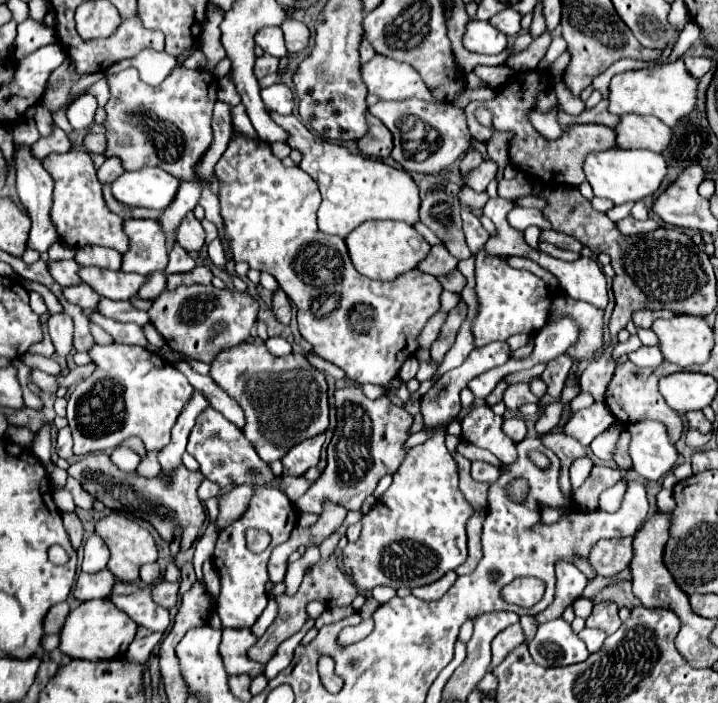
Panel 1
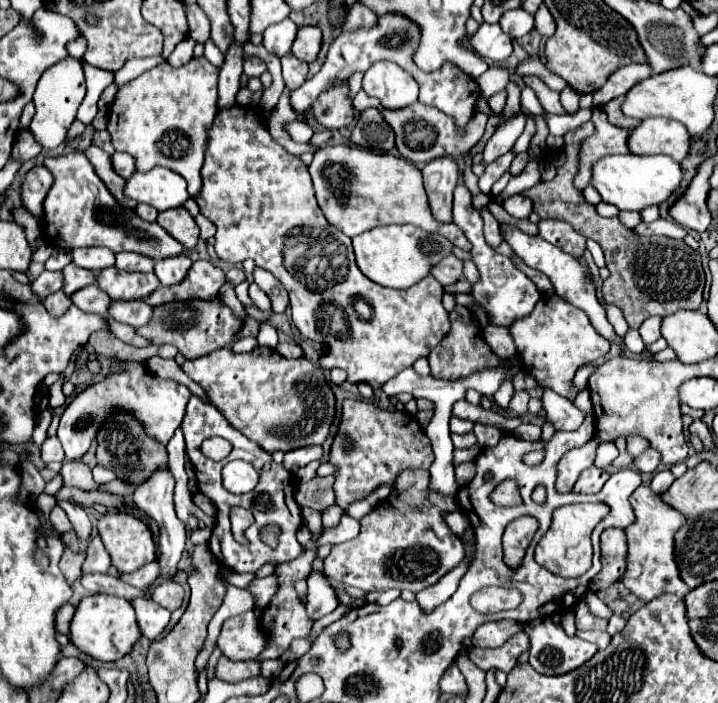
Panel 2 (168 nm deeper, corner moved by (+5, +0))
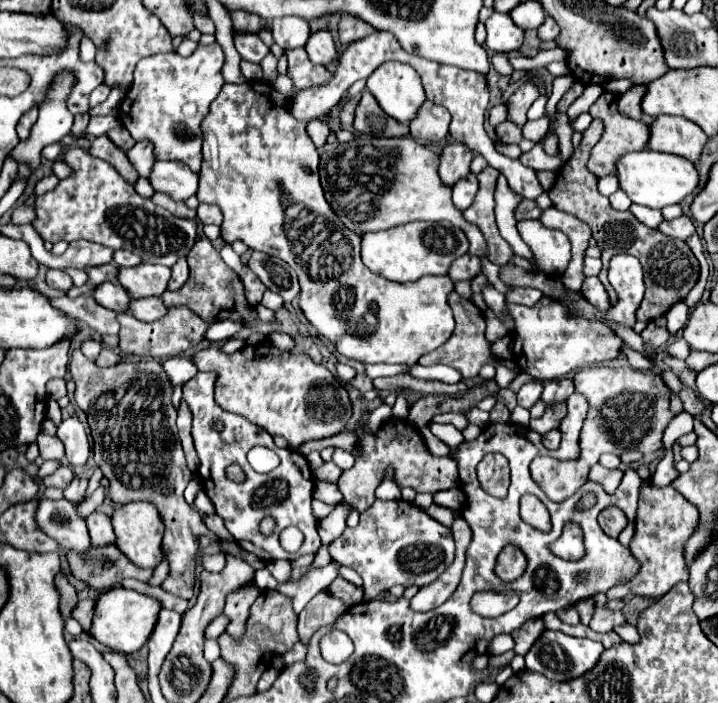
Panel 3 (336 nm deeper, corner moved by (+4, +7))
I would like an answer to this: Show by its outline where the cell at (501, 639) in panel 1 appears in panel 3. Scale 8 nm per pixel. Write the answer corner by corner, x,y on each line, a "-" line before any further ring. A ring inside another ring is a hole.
528,619
522,627
518,627
516,631
512,631
512,637
514,637
514,641
516,641
514,653
526,655
528,649
532,647
532,643
540,637
542,631
544,631
542,619

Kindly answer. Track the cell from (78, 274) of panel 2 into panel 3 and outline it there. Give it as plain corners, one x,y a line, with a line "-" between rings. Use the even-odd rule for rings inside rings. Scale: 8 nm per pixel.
112,263
108,265
100,265
100,267
86,267
84,269
86,275
88,275
88,281
82,285
82,287
72,287
66,295
68,297
78,297
78,295
90,295
92,289
98,285
98,283
104,283
104,281
116,281
116,267

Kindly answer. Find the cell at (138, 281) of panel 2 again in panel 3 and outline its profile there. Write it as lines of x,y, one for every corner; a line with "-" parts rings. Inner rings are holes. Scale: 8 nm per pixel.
140,263
136,267
120,267
118,269
118,283
128,291
132,297
160,297
166,291
170,279
170,269
164,265
150,265

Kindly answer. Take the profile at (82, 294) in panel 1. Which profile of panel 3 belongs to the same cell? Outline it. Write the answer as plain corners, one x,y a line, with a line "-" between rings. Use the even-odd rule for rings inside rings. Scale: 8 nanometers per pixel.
110,281
100,283
100,285
92,291
92,297
94,297
100,305
104,305
106,309
112,309
112,311
116,311
116,313
126,311
126,305
128,305
128,301
130,301
130,295
128,295
118,283
110,283

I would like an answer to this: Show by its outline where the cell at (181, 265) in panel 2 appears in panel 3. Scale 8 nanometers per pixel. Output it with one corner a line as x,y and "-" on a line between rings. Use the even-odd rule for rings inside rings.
178,259
178,263
172,267
172,277
168,281
168,289
178,289
188,279
188,263
186,259

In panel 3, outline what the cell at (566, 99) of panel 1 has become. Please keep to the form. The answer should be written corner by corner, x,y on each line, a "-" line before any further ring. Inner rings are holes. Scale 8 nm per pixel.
594,119
590,123
590,127
582,133
582,141
580,141
578,149
574,151
574,155
558,171
556,181
554,181
552,189
548,191
548,197
556,209
578,217
592,229
592,237
596,239
596,245
602,249
602,263
604,263
598,279
606,287
612,303
618,301
618,295
614,293
612,285
608,283
608,259
612,259
614,255
620,255
620,253
628,253
628,255
634,255
636,259
640,259
640,263
644,267
646,295
642,299
642,305
636,309
636,319
638,321
654,321
654,319
662,317
672,305
684,301
684,297
690,293
690,289
698,283
700,265
698,265
698,259
694,257
692,249
684,241
668,237
668,235
660,233
658,229
650,229
650,227
642,225
630,211
612,209
608,197
602,197
598,193
596,177
592,177
592,173
586,169
586,161
590,157
590,149
602,137
602,131
604,131
604,123
600,119

